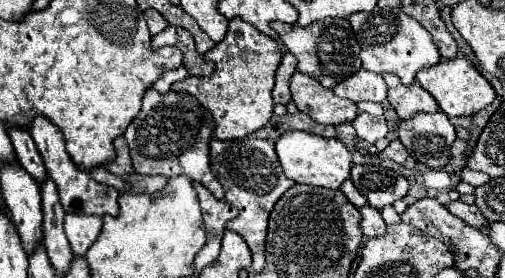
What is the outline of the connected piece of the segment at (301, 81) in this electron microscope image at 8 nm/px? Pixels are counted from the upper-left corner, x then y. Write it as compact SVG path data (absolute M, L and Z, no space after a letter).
M294 73L290 79L292 101L296 107L316 119L322 125L340 125L354 121L358 107L352 101L336 97L330 89L324 89L318 81L304 73Z

